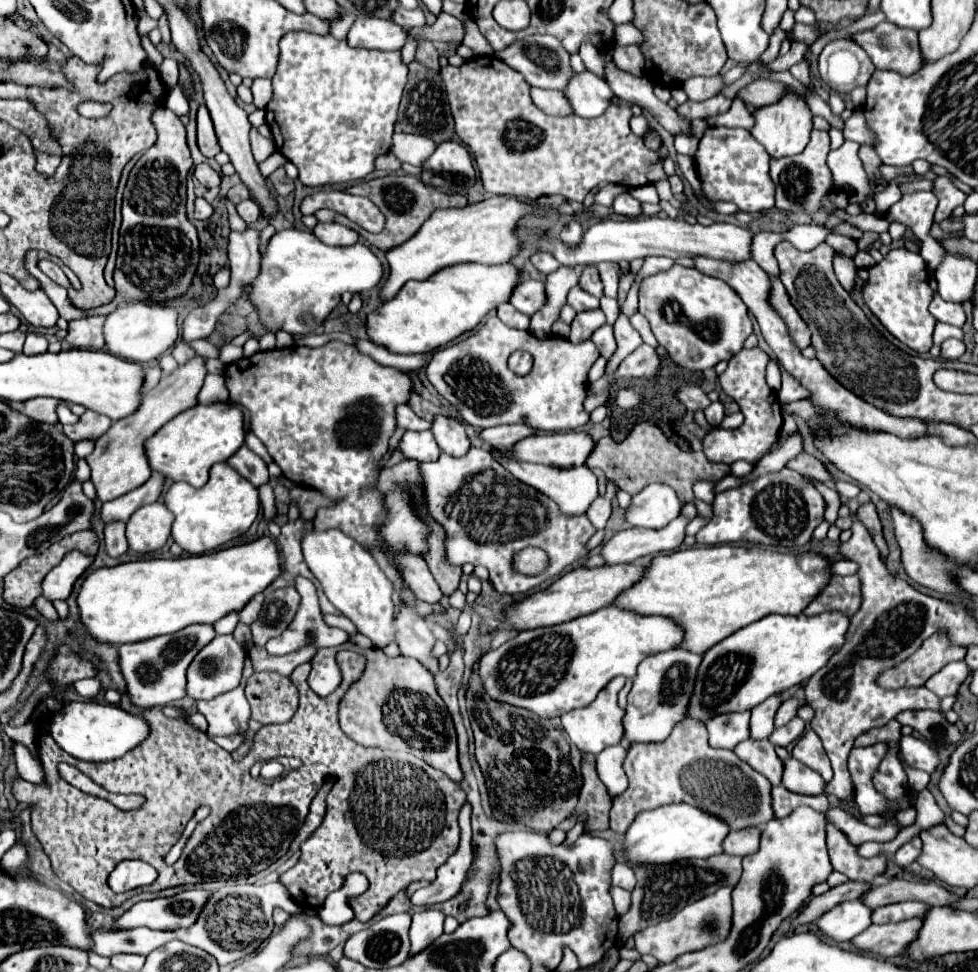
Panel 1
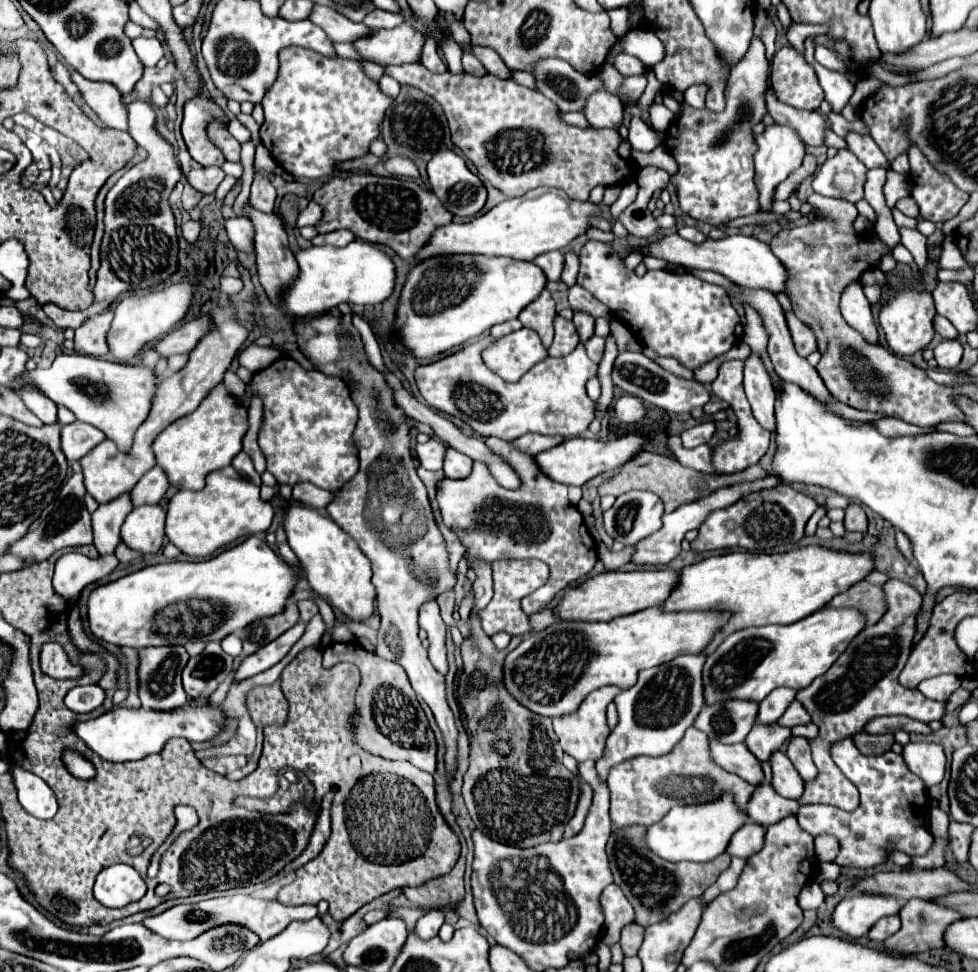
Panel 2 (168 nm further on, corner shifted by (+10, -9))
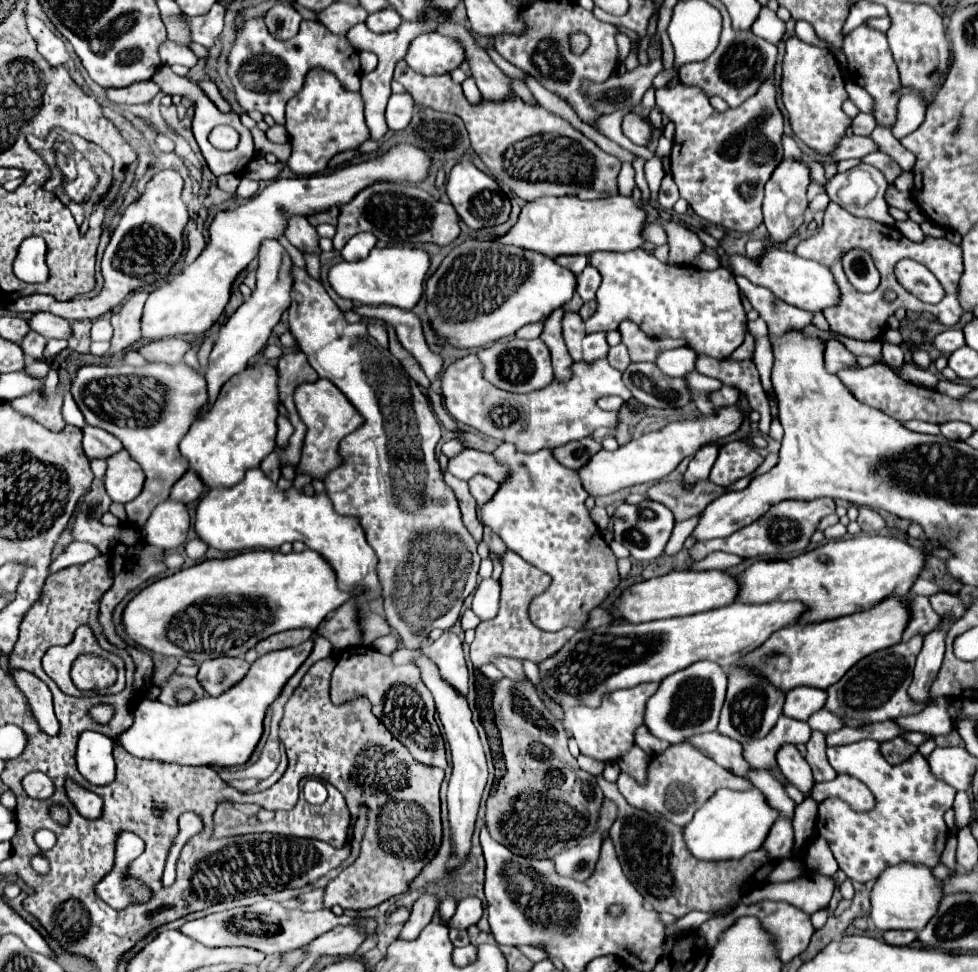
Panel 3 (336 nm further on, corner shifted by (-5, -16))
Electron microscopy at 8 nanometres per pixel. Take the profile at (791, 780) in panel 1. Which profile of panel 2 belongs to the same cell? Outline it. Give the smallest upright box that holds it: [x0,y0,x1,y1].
[771,751,803,799]

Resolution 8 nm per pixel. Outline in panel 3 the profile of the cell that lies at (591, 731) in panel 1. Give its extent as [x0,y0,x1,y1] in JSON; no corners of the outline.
[564,684,658,762]

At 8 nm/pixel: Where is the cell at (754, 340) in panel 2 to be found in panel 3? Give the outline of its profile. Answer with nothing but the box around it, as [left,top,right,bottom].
[736,276,812,336]

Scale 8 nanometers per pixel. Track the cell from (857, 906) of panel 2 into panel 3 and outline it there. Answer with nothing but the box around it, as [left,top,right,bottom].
[870,864,942,932]

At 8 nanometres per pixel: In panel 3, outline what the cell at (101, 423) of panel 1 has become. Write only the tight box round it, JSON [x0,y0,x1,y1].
[82,426,122,460]

